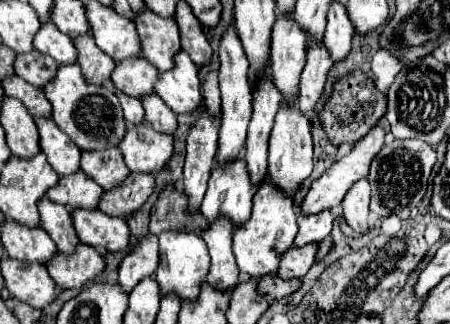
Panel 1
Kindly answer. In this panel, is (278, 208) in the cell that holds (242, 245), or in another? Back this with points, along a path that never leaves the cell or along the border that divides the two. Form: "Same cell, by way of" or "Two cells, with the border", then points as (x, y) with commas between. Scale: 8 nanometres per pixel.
Same cell, by way of (265, 242)

